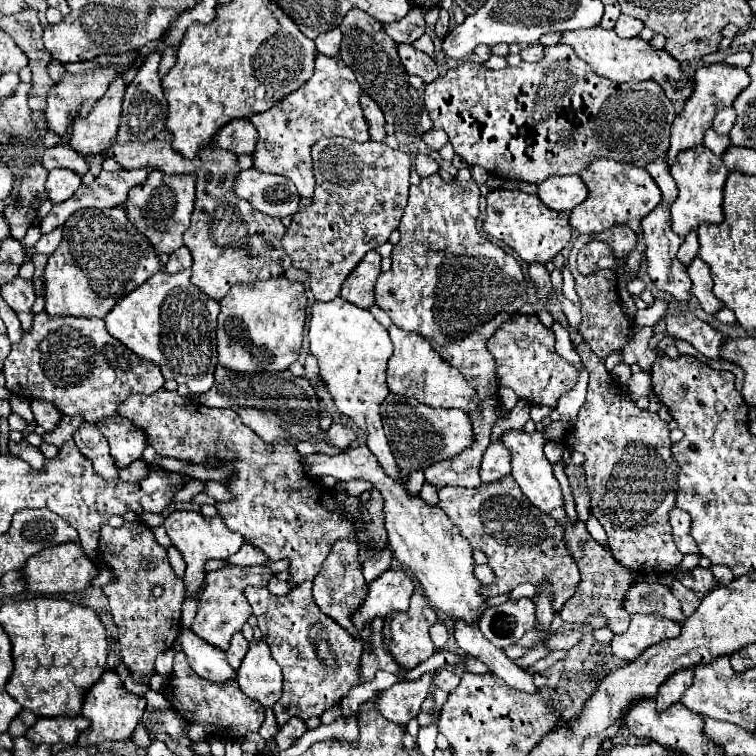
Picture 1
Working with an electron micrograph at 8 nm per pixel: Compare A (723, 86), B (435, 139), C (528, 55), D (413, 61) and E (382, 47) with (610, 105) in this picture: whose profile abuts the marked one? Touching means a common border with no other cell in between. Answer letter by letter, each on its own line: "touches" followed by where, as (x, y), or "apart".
A: touches (669, 135)
B: touches (442, 131)
C: touches (538, 60)
D: touches (433, 79)
E: touches (427, 113)

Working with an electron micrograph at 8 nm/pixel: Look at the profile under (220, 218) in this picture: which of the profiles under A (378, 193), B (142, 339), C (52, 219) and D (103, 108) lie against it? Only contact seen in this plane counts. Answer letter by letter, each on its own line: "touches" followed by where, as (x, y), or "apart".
A: touches (284, 248)
B: touches (200, 289)
C: touches (137, 168)
D: touches (109, 145)

